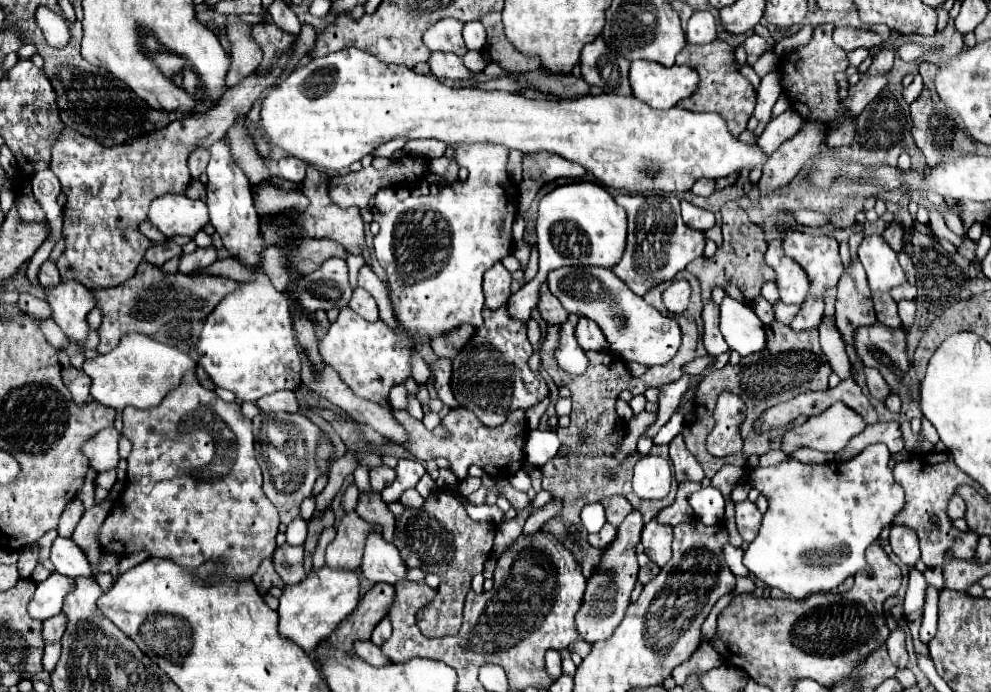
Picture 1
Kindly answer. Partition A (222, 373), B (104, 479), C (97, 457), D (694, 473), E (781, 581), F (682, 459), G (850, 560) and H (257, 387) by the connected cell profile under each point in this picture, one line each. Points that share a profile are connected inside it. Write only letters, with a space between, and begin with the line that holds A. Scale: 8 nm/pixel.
A H
B
C
D F
E G

